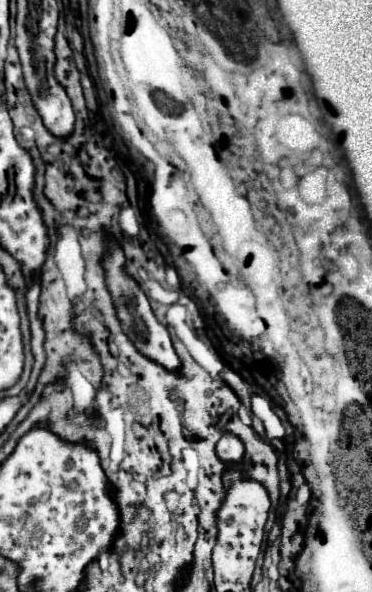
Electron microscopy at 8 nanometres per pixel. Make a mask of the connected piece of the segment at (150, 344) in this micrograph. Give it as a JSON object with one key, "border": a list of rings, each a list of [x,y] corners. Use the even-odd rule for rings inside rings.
{"border":[[[109,240],[109,252],[107,252],[107,258],[103,262],[103,268],[105,268],[105,274],[107,274],[109,292],[113,294],[113,302],[117,306],[117,316],[121,318],[121,324],[125,326],[125,334],[129,334],[129,338],[133,338],[133,344],[137,346],[137,350],[141,350],[141,354],[145,354],[147,358],[155,360],[163,368],[177,372],[181,368],[181,362],[179,362],[179,358],[177,358],[177,354],[175,354],[175,350],[171,346],[169,332],[155,318],[155,314],[153,314],[153,310],[149,306],[149,300],[143,294],[143,290],[139,288],[139,284],[133,278],[127,276],[127,272],[125,272],[125,256],[123,256],[117,240]]]}

